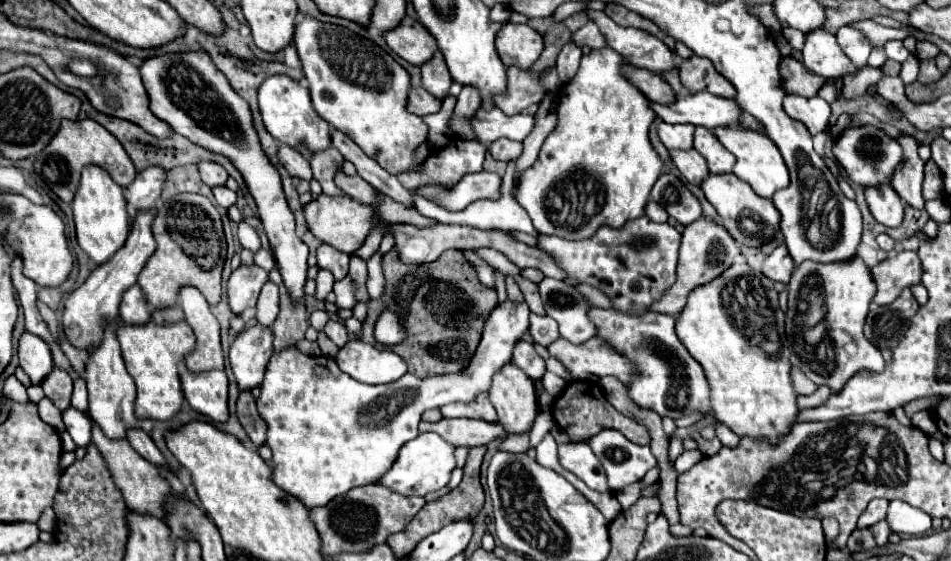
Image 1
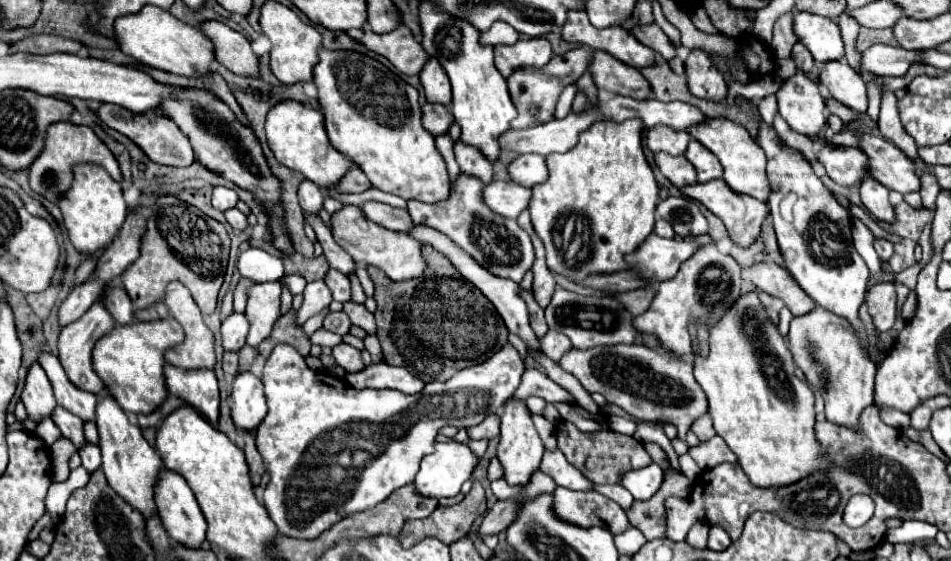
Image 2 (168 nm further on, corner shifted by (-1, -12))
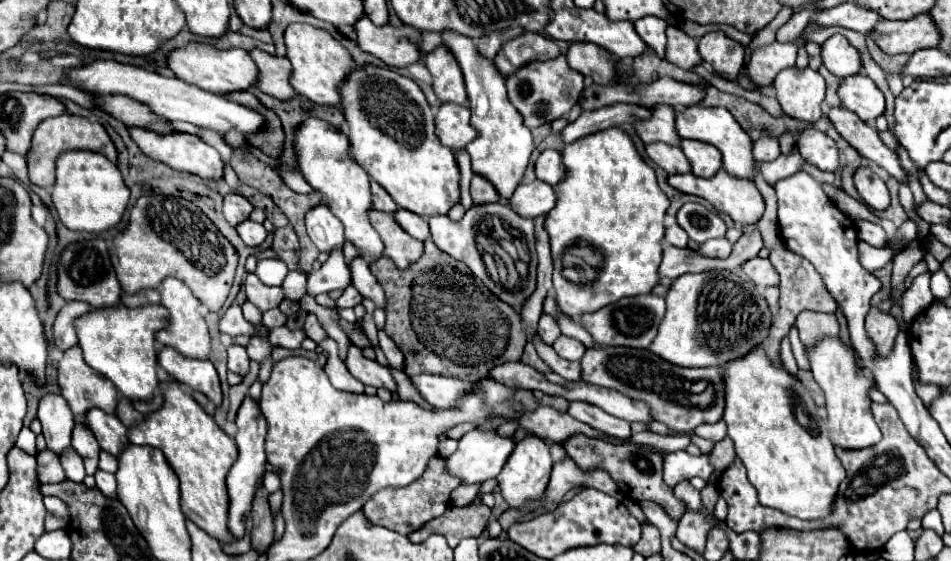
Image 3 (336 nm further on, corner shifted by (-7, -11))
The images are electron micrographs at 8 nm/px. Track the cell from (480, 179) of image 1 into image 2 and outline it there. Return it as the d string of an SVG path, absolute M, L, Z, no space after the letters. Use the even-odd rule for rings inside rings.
M492 181L484 187L482 201L490 211L494 211L502 217L508 217L508 219L516 219L520 215L520 211L528 207L530 189L516 185L516 183Z

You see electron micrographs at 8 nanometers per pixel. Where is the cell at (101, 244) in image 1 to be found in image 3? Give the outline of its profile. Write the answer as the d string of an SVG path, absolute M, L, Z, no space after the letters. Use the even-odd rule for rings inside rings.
M68 150L56 158L56 184L52 188L52 202L66 228L100 234L120 222L128 198L130 190L126 188L120 170L104 154L90 150Z

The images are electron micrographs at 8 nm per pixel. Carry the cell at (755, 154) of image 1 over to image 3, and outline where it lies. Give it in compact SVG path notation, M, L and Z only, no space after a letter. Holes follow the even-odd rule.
M686 106L682 112L676 112L676 132L680 138L700 140L716 146L724 156L724 168L740 178L752 178L752 172L758 170L754 154L752 154L752 140L734 120L734 116L724 108L708 108L708 106Z

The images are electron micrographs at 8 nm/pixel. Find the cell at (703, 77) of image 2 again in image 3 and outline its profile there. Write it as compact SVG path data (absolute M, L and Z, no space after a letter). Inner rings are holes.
M716 30L698 40L700 54L706 64L714 68L720 76L736 76L740 68L744 66L744 46L732 38L728 38L724 32Z

